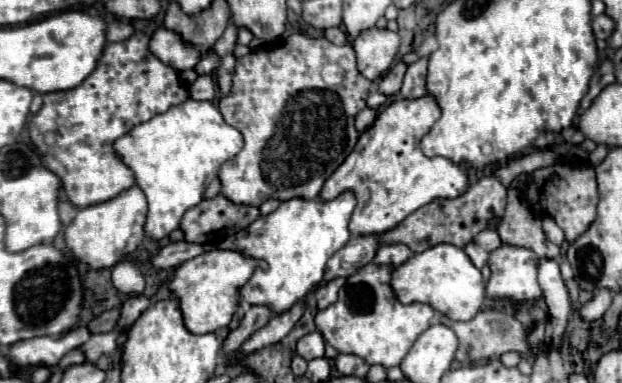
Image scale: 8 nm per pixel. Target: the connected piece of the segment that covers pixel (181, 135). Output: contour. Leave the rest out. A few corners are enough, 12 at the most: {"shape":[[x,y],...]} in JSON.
{"shape":[[193,98],[115,150],[147,196],[159,242],[241,148],[217,104]]}

